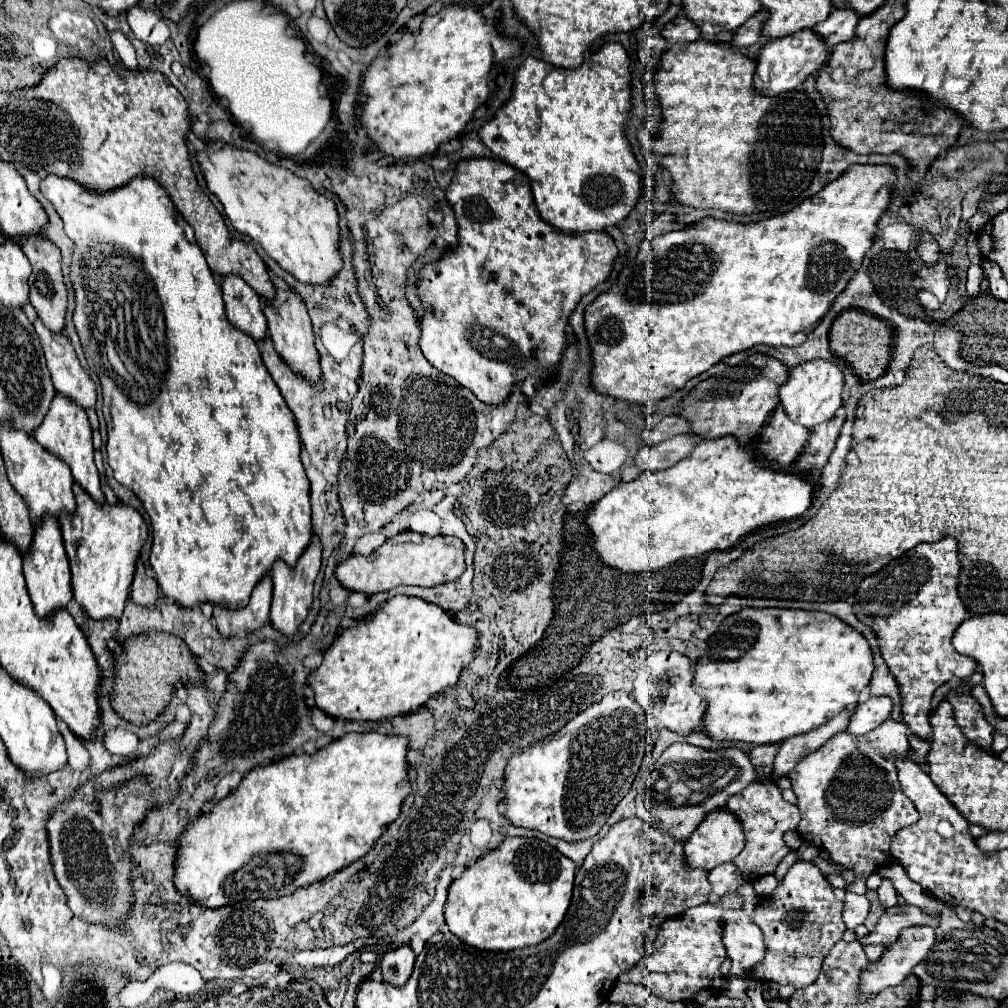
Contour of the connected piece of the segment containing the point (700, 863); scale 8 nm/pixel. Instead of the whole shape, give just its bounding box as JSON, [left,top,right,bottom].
[685,810,745,870]

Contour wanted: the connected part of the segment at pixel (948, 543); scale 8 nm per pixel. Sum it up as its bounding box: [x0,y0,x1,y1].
[853,536,977,738]

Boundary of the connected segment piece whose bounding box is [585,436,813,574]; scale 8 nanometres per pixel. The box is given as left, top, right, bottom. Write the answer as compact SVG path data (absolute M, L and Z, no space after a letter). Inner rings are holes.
M721 436L699 442L687 458L679 460L671 468L645 472L633 482L621 482L617 488L599 498L585 516L593 534L593 550L599 560L625 574L653 572L681 558L701 556L713 550L729 550L743 536L759 528L799 518L811 506L813 486L803 476L773 470L753 456L757 454L739 446L733 436Z

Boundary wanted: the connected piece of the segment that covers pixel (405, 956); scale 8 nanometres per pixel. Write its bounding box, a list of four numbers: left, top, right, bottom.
[381,944,415,986]

